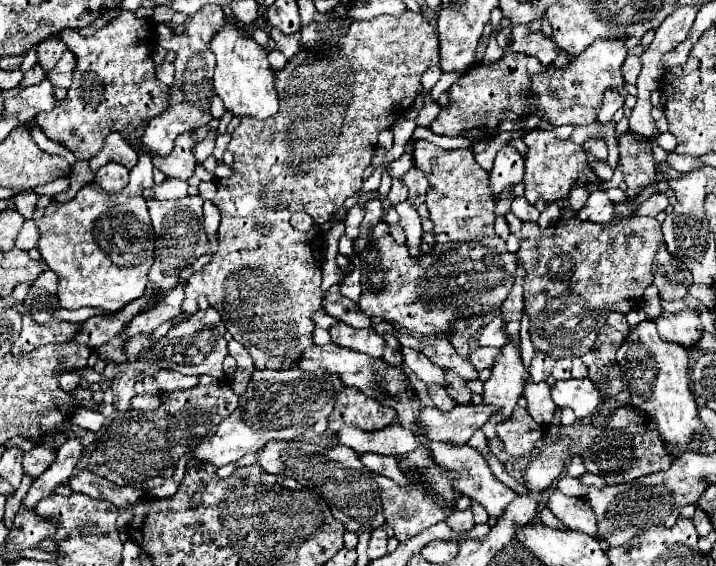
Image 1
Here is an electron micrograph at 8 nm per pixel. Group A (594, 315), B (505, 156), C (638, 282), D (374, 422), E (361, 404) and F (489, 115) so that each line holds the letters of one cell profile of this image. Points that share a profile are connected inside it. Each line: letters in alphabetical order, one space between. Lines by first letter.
A C
B
D E
F

